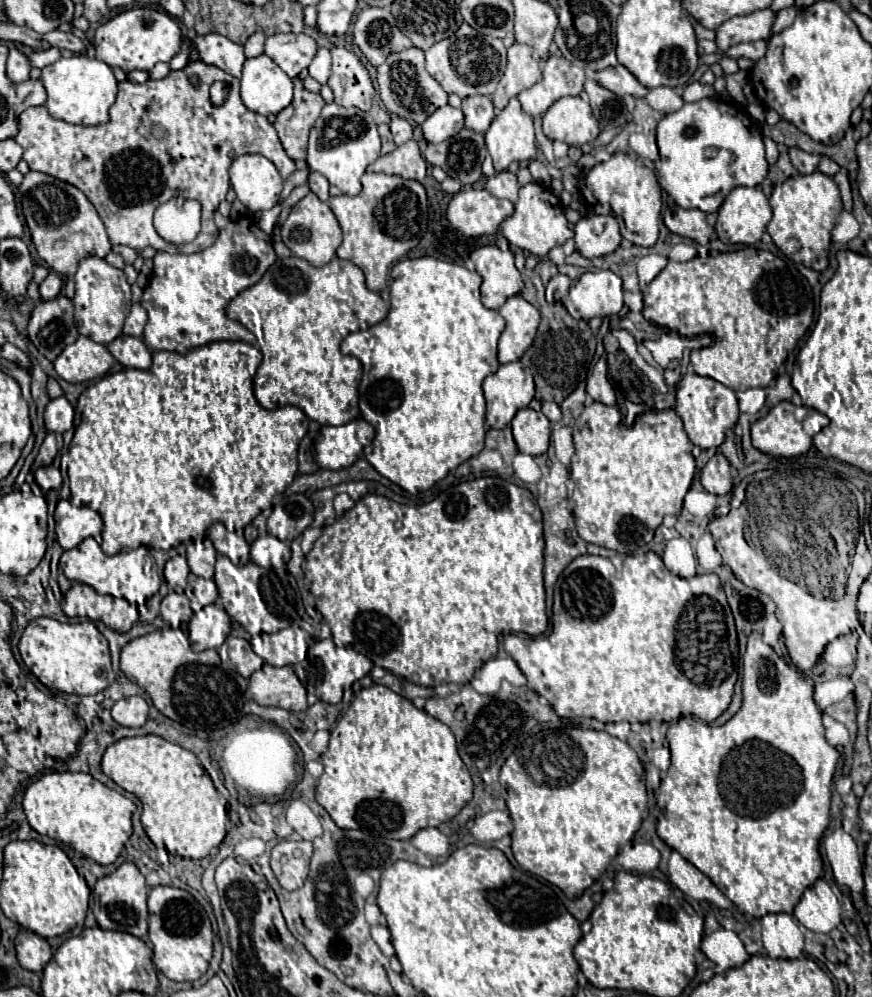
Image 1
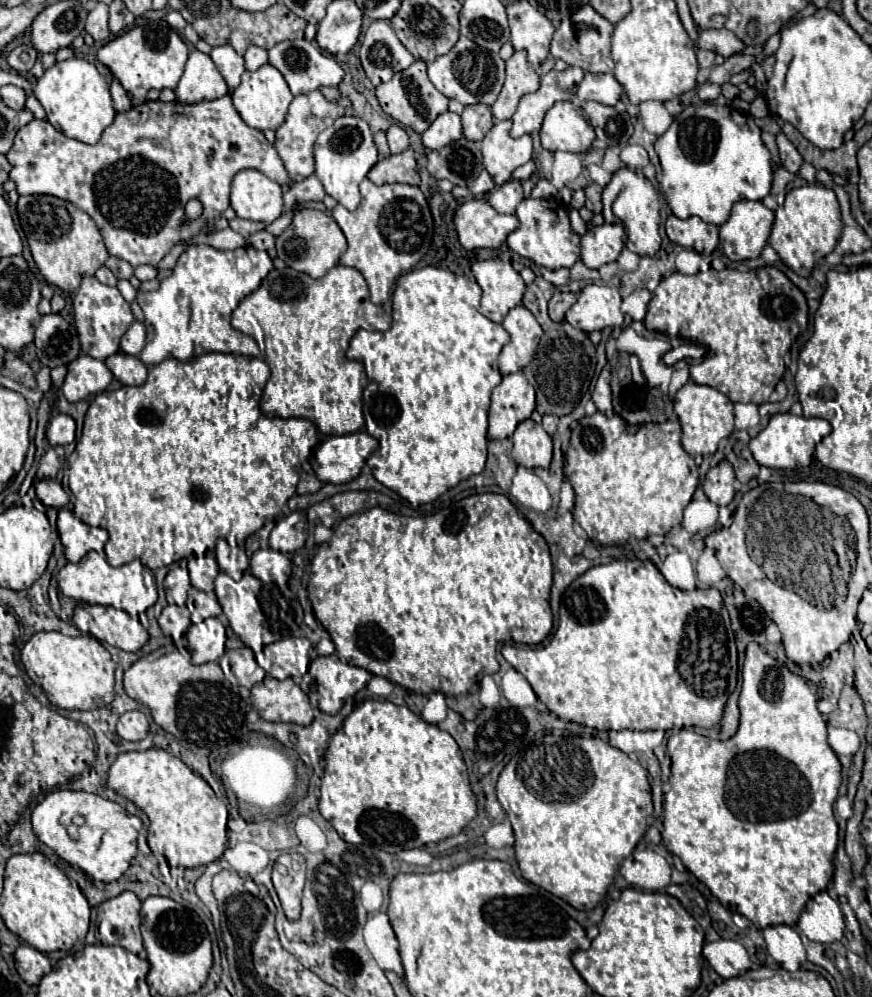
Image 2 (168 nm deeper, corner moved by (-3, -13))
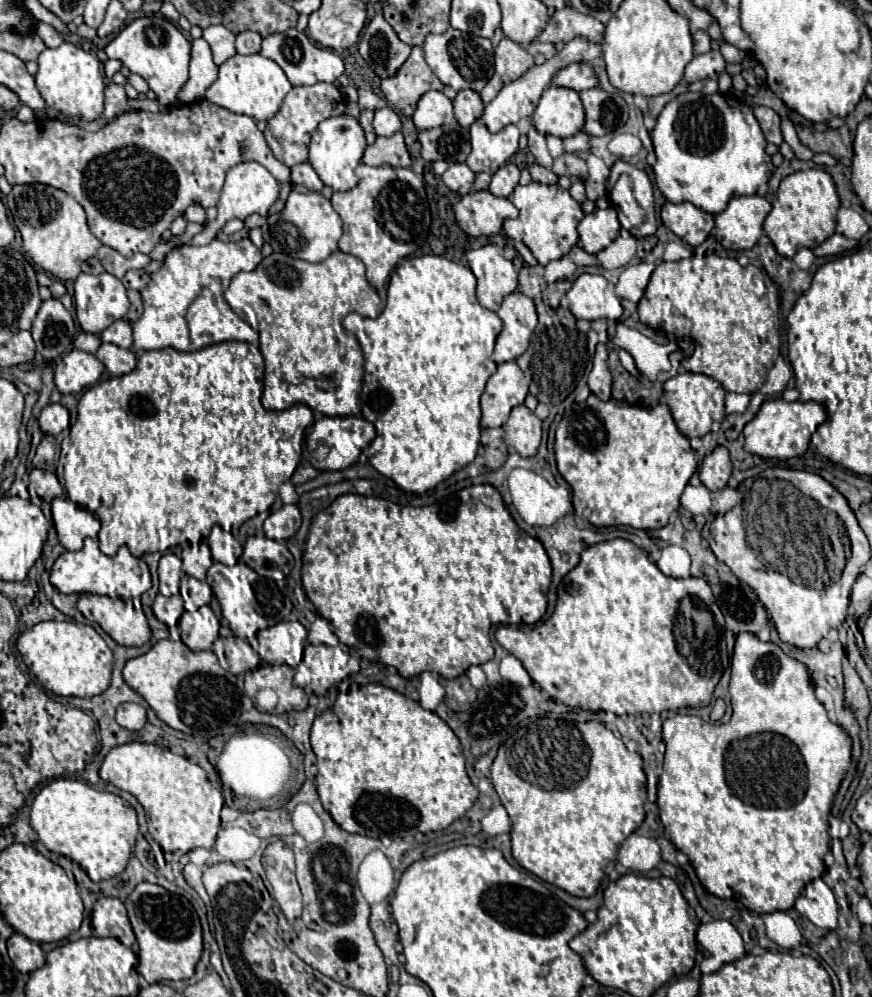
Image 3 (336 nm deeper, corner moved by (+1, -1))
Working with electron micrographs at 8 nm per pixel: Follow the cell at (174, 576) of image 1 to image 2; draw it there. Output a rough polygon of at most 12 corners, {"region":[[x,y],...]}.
{"region":[[171,567],[163,587],[169,603],[185,605],[189,573]]}

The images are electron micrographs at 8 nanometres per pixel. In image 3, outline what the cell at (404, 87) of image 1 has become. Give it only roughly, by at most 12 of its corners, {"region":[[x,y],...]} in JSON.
{"region":[[421,47],[381,93],[405,117],[427,91],[443,83],[425,63]]}

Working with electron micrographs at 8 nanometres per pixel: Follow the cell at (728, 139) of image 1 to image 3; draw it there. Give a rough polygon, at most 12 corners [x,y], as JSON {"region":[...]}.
{"region":[[691,91],[651,131],[671,203],[711,215],[775,169],[749,105]]}

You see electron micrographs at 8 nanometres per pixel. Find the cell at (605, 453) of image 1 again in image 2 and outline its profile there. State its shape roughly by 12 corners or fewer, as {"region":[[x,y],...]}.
{"region":[[679,421],[575,423],[565,477],[591,541],[679,527],[699,485]]}

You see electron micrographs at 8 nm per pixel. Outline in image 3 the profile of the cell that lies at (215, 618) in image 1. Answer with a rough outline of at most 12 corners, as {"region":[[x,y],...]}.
{"region":[[209,605],[184,612],[181,639],[191,651],[211,649],[219,619]]}

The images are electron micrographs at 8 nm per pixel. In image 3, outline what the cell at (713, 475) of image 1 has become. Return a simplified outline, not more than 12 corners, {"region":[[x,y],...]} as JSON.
{"region":[[715,447],[699,477],[709,491],[727,487],[731,459],[727,447]]}

